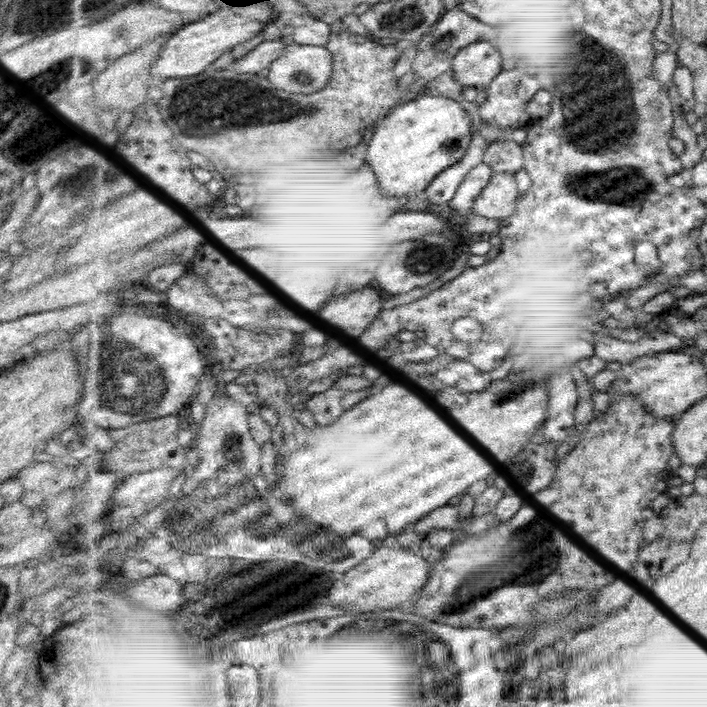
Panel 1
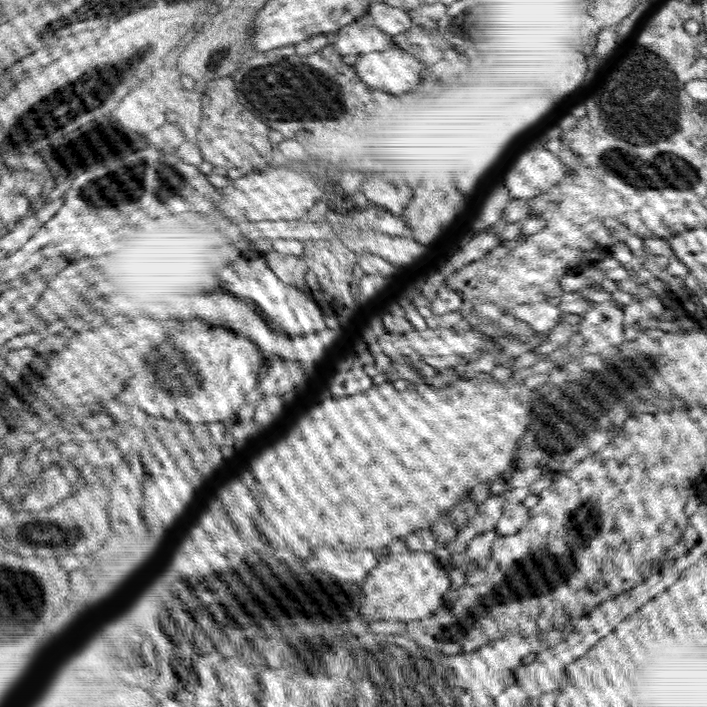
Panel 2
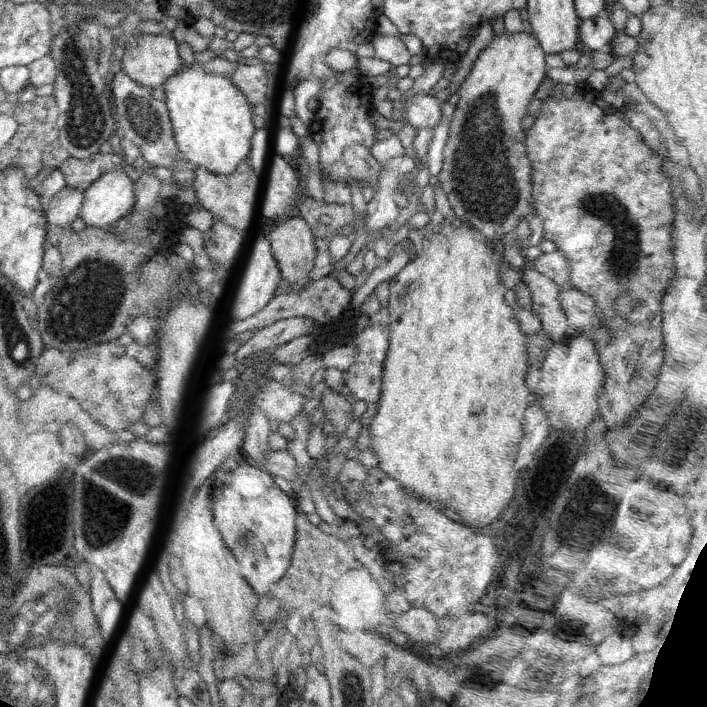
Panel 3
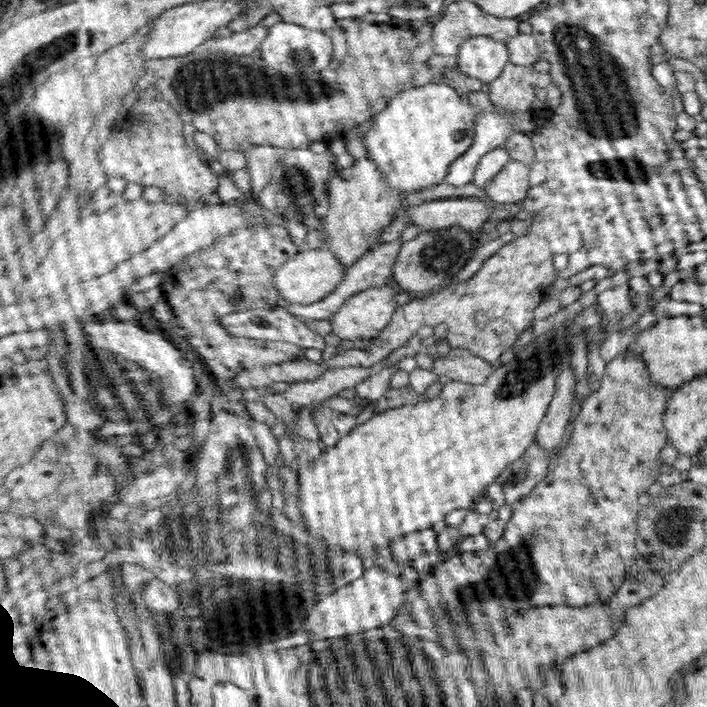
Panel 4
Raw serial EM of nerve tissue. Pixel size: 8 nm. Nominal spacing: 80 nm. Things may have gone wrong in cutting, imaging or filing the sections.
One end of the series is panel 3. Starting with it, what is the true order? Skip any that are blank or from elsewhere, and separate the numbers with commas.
3, 2, 1, 4

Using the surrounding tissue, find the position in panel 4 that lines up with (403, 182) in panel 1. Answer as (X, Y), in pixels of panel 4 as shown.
(416, 169)

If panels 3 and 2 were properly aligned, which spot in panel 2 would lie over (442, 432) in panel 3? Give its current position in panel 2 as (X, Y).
(306, 472)

